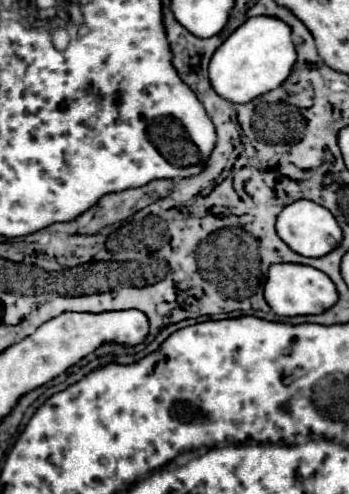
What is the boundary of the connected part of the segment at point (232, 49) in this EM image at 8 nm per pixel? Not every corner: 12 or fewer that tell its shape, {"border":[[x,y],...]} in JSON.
{"border":[[248,18],[212,56],[214,90],[250,102],[296,64],[292,28]]}

